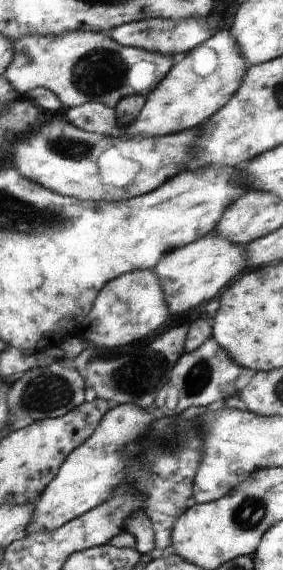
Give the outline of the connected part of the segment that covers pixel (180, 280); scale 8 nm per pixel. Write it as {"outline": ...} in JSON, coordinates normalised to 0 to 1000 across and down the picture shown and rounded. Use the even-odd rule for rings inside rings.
{"outline":[[[735,411],[678,428],[594,444],[548,465],[541,479],[555,479],[555,489],[583,507],[597,546],[640,549],[767,521],[774,511],[823,489],[823,482],[845,482],[866,468],[873,444],[859,430],[802,423],[774,412]]]}

